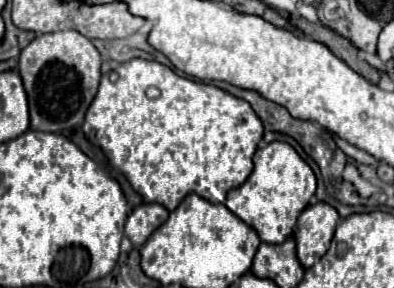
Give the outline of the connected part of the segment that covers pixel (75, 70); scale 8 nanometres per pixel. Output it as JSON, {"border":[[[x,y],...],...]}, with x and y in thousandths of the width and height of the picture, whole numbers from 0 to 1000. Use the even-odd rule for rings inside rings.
{"border":[[[145,108],[94,122],[48,205],[48,253],[74,337],[84,455],[160,455],[211,427],[256,267],[256,191],[241,156],[195,108]]]}

